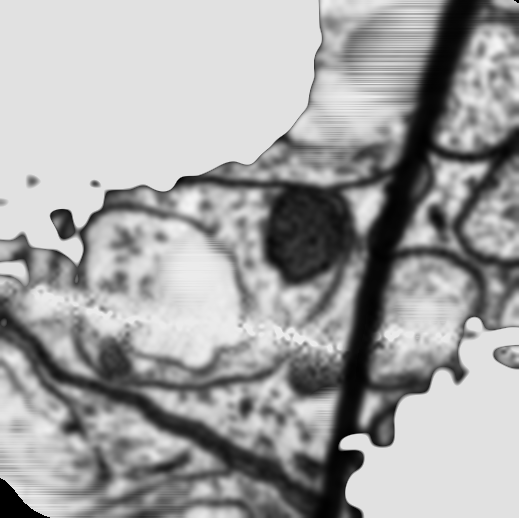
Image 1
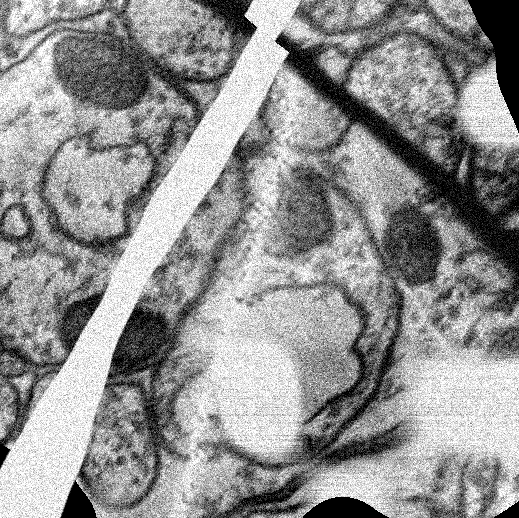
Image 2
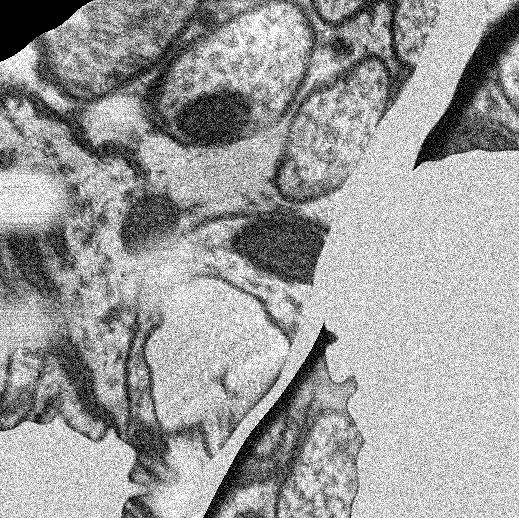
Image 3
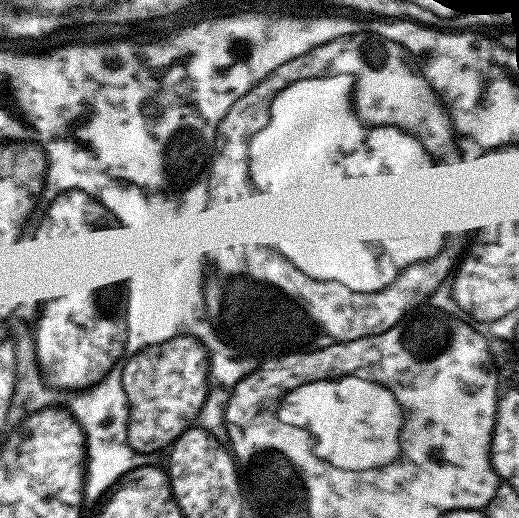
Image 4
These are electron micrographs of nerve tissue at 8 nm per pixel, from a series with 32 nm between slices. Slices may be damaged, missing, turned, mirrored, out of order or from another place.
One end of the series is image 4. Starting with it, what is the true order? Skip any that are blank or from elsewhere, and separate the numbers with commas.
4, 2, 1, 3

